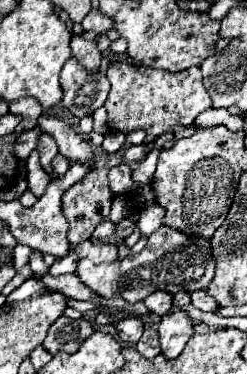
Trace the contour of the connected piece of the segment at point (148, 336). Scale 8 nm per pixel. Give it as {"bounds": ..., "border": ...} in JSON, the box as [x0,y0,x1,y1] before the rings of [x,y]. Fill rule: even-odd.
{"bounds":[135,330,161,358],"border":[[[145,330],[135,348],[137,348],[137,352],[139,352],[143,358],[155,358],[155,356],[161,352],[157,332],[155,332],[155,330]]]}

